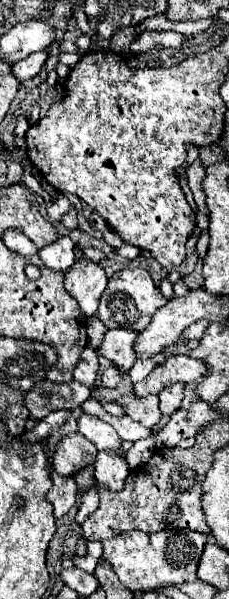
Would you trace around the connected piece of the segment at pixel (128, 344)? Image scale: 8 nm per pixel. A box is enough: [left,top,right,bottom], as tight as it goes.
[99,329,139,373]

